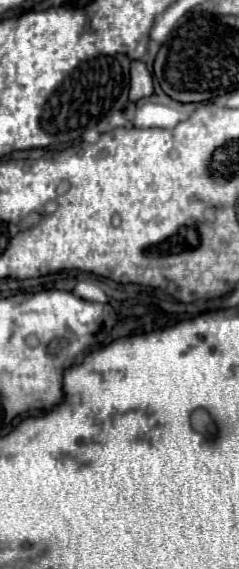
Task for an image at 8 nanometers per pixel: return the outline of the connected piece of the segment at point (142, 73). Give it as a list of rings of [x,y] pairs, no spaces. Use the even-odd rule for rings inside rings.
[[[132,62],[132,68],[130,68],[130,100],[132,102],[138,102],[140,98],[146,98],[146,96],[152,96],[154,92],[154,84],[152,84],[152,76],[146,68],[144,62]]]

